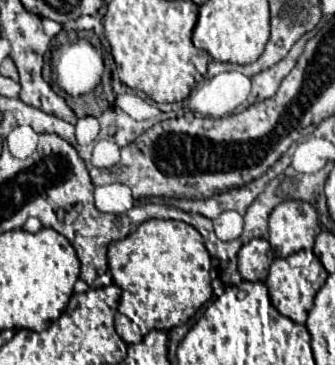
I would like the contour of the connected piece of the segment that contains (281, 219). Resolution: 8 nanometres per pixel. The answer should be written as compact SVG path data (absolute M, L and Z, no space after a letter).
M285 200L277 208L273 208L273 212L269 214L269 244L275 256L285 258L299 250L311 250L315 242L315 234L317 234L315 232L317 222L319 222L317 210L309 202L303 202L303 200Z

